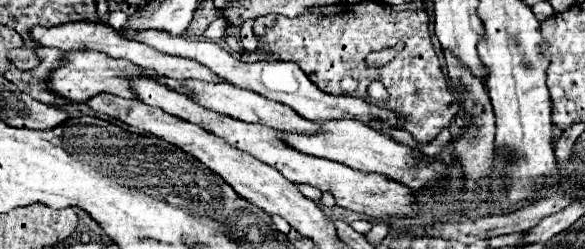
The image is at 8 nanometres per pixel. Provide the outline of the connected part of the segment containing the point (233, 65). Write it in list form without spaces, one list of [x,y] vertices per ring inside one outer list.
[[[118,29],[118,33],[122,33],[124,37],[132,39],[132,41],[140,41],[146,43],[150,47],[154,47],[156,51],[168,53],[168,55],[178,55],[178,57],[186,57],[186,59],[194,59],[200,61],[202,65],[206,65],[208,69],[212,69],[212,73],[216,73],[220,79],[226,79],[234,85],[252,89],[256,93],[260,93],[262,97],[274,99],[278,103],[284,103],[288,107],[292,107],[300,117],[310,119],[310,121],[328,121],[328,119],[356,119],[362,123],[368,123],[372,119],[382,121],[384,125],[396,125],[400,121],[400,117],[388,109],[376,107],[364,99],[356,99],[356,97],[348,97],[348,95],[330,95],[320,91],[306,75],[304,71],[296,65],[296,63],[288,63],[288,61],[254,61],[254,63],[244,63],[240,59],[236,59],[234,55],[230,55],[226,49],[222,49],[218,43],[214,41],[198,41],[192,37],[184,37],[184,35],[170,35],[162,29],[144,29],[144,31],[136,31],[136,29]]]

